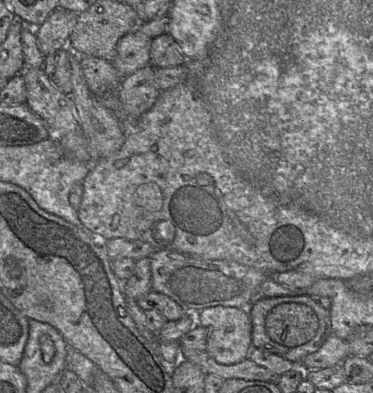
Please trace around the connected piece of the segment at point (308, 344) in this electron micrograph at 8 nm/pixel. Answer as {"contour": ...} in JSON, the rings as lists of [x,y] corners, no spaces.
{"contour":[[[281,303],[275,306],[266,316],[265,329],[274,342],[291,348],[283,357],[294,364],[300,364],[307,355],[316,352],[324,344],[320,340],[320,331],[317,330],[317,315],[310,307],[304,304]]]}

